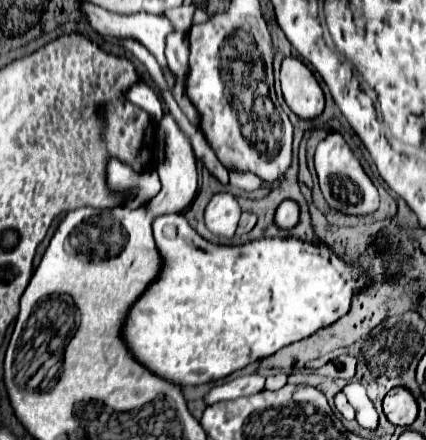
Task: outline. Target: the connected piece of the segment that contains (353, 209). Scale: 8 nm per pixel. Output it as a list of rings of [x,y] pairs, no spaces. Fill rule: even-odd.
[[[330,133],[326,139],[322,139],[316,147],[314,157],[320,189],[332,209],[338,209],[346,215],[370,215],[378,209],[378,191],[374,183],[364,173],[358,159],[352,155],[350,147],[342,139],[340,133]]]

